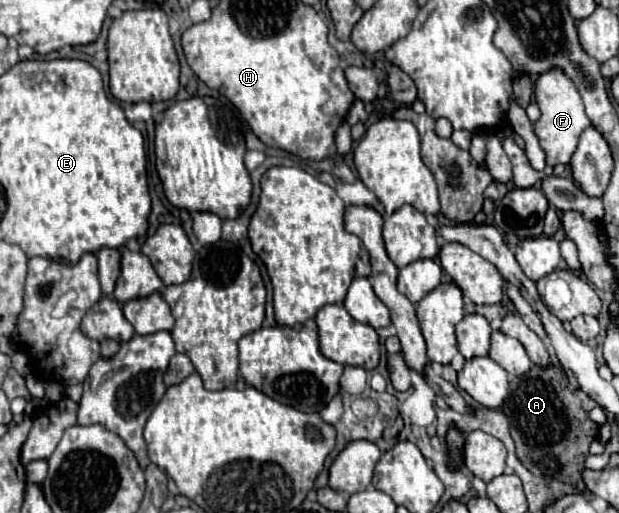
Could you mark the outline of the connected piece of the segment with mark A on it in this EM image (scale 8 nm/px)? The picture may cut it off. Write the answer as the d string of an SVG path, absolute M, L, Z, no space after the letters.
M549 365L549 367L531 367L525 375L515 377L511 381L511 391L505 403L501 405L501 411L509 419L509 429L511 437L517 447L517 457L519 461L531 471L531 473L541 473L543 469L539 467L539 459L547 453L555 453L561 471L555 471L557 479L563 483L569 483L577 489L583 489L583 461L589 455L589 445L599 433L599 425L591 421L589 411L597 403L581 393L581 389L569 389L567 377L561 367Z

